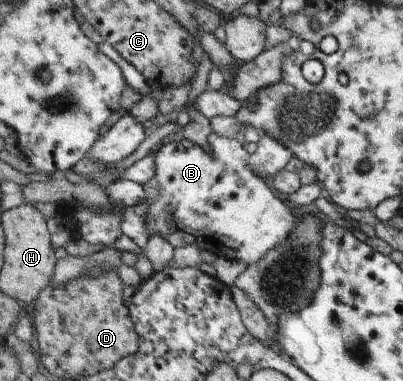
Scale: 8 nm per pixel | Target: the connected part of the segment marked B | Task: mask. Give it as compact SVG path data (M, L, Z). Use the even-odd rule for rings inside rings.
M213 132L206 142L212 156L204 152L202 144L188 138L159 148L155 175L143 184L149 205L145 226L148 236L160 235L175 249L195 244L218 257L256 264L292 234L299 220L252 170L251 154L240 138L229 139Z

